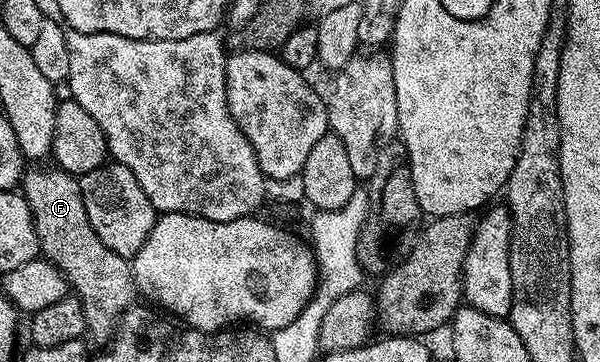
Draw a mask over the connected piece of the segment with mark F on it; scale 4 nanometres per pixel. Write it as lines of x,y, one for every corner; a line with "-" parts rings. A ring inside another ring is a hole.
29,168
22,174
19,183
20,193
24,194
27,204
33,213
33,223
37,239
41,245
40,253
69,281
72,293
83,304
83,314
87,316
87,331
95,332
102,330
106,336
112,335
116,331
121,315
134,305
138,297
137,282
133,278
133,267
130,259
119,256
119,252
111,252
103,240
91,228
91,224
85,215
83,208
83,192
80,181
65,170
52,168
52,170
37,170
41,168

